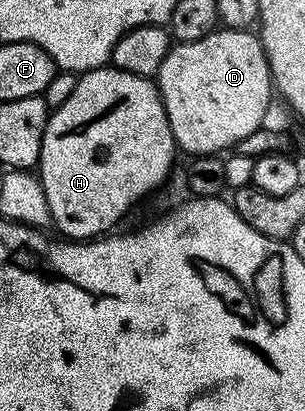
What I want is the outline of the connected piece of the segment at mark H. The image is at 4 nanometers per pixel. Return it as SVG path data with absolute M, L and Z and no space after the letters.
M106 67L82 73L67 103L52 110L43 131L39 176L52 224L62 238L88 241L109 235L148 193L153 193L169 177L173 160L179 156L177 142L167 119L161 90L150 78Z

